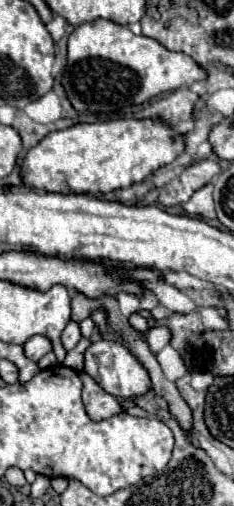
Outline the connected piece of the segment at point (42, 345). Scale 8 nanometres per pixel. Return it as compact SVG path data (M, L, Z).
M35 335L35 337L31 337L31 339L23 345L23 349L25 349L25 355L27 355L31 361L39 361L43 355L47 355L47 353L53 349L53 343L51 343L51 339L45 337L45 335Z

